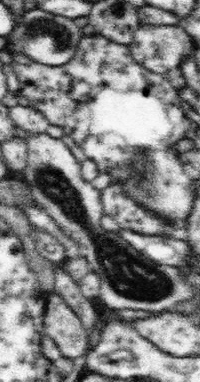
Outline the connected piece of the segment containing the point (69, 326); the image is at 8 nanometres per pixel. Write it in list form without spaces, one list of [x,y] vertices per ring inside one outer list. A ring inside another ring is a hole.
[[[56,290],[47,293],[43,328],[43,336],[53,339],[63,357],[74,360],[91,352],[81,319]]]

